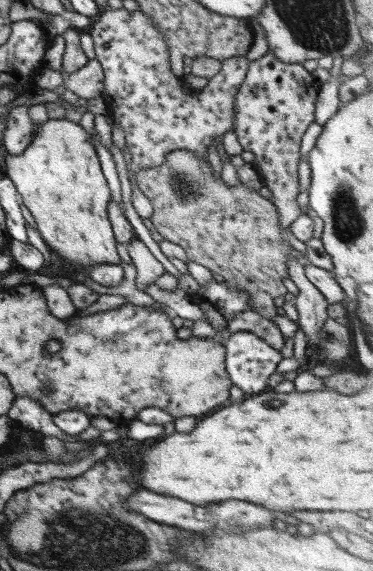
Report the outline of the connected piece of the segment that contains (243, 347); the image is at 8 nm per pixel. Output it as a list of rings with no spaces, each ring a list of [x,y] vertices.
[[[251,331],[231,334],[223,345],[225,366],[232,384],[251,395],[269,389],[268,378],[276,372],[283,359],[280,351]]]

